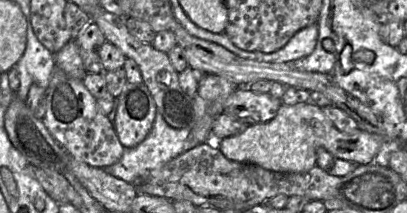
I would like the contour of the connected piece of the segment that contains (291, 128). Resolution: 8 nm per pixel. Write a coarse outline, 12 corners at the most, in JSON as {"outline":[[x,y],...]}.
{"outline":[[309,101],[222,139],[231,161],[274,172],[316,165],[316,150],[363,165],[381,139],[337,130]]}

